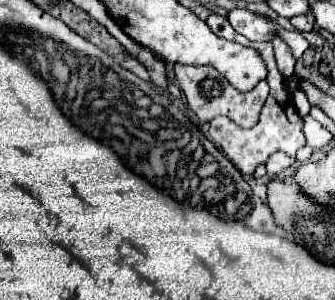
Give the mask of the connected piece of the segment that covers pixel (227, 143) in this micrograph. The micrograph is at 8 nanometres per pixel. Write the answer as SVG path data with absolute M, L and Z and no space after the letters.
M269 92L269 98L263 106L259 122L249 130L239 128L227 116L217 116L209 124L211 124L209 132L207 132L209 140L217 148L221 148L221 152L225 156L229 156L229 160L237 166L237 170L241 174L247 174L247 176L251 176L255 172L257 164L265 164L273 152L285 152L289 156L295 156L295 152L301 146L305 146L305 136L301 132L301 118L289 98L289 92Z

